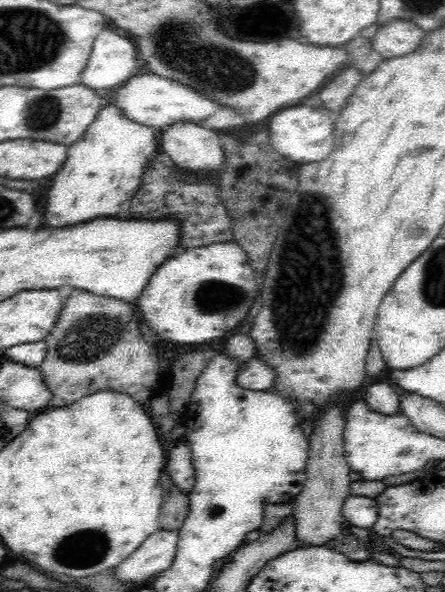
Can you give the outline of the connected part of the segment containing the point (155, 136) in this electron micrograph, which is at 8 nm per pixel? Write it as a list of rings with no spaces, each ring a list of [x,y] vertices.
[[[105,100],[104,107],[96,114],[96,118],[80,139],[77,139],[67,151],[66,162],[52,176],[52,185],[47,193],[46,225],[48,227],[66,227],[72,223],[84,223],[94,217],[114,217],[120,209],[122,201],[134,197],[142,183],[142,173],[151,161],[150,157],[156,153],[159,145],[159,131],[150,127],[139,125],[127,119],[113,103]]]

